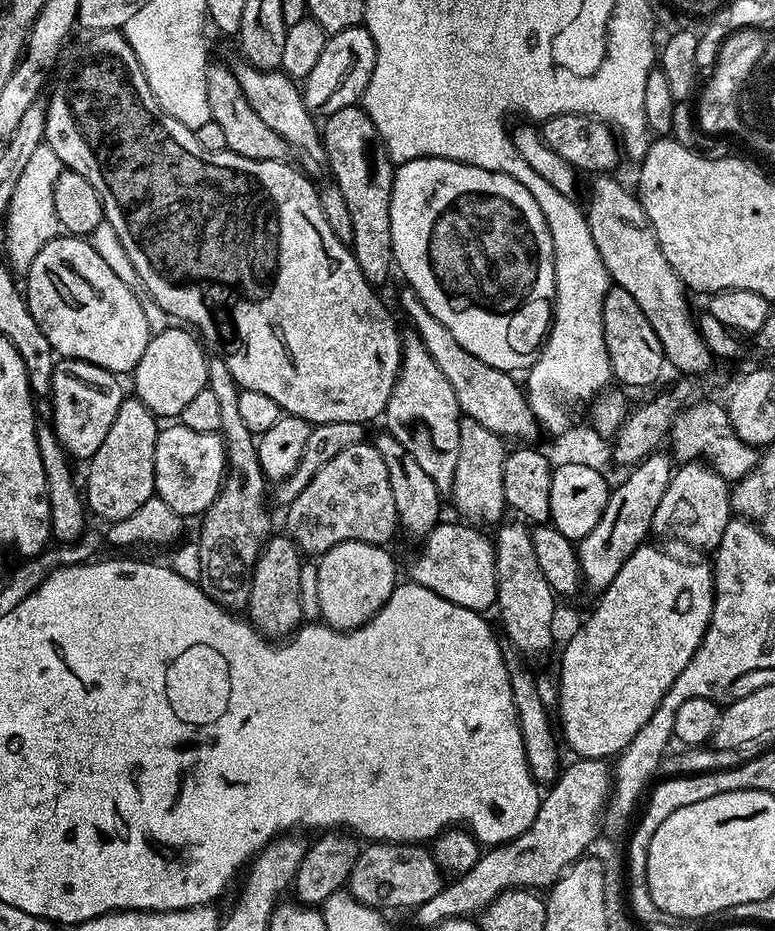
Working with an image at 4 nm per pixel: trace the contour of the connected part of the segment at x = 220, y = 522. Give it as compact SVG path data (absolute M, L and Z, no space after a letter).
M213 355L208 361L207 388L214 390L214 395L218 397L220 404L221 426L219 433L224 437L224 452L228 456L228 463L224 485L220 487L214 502L202 514L202 519L199 521L201 524L200 537L198 537L200 546L200 578L198 583L200 589L222 607L229 610L244 610L247 609L250 598L254 566L258 562L261 550L264 549L264 545L268 543L274 532L272 516L268 513L269 501L266 499L266 488L264 492L266 477L260 465L260 449L257 437L250 430L246 430L244 420L238 414L238 400L242 389L237 384L234 374L230 374L230 366L226 366L223 355Z

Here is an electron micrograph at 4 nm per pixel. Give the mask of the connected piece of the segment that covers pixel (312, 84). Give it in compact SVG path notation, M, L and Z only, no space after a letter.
M361 26L331 33L322 54L318 57L318 66L310 70L307 80L302 84L304 101L309 112L326 118L346 106L356 104L363 97L370 82L375 61L374 38L370 38L367 28Z

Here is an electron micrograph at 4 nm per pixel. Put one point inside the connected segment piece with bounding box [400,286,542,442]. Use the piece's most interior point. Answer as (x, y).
(486, 395)

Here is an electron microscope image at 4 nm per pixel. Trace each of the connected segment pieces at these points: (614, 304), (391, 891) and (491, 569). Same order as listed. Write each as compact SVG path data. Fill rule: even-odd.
M615 286L609 287L606 298L602 302L602 330L606 338L606 350L610 358L612 375L617 381L621 380L625 384L625 386L623 385L625 389L644 388L647 384L654 383L663 374L664 368L666 369L666 361L662 342L658 342L658 334L654 334L654 326L650 326L646 314L642 314L642 306L638 306L638 302L634 302L634 297L628 291Z
M368 842L361 847L346 888L355 900L377 910L415 910L430 902L434 894L443 890L445 883L445 873L441 872L435 857L424 844Z
M441 522L423 537L424 549L420 556L413 558L407 579L446 598L451 604L484 614L496 603L496 546L489 537L487 540L480 533L483 531L479 527L467 522L459 523Z

